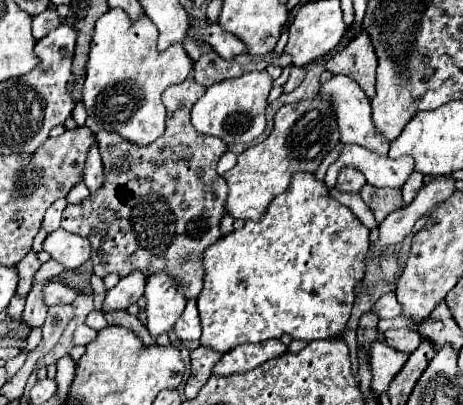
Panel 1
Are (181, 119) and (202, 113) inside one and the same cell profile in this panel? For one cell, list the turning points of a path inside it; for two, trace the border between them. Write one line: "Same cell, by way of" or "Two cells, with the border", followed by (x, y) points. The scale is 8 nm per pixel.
Two cells, with the border (206, 89), (205, 94), (195, 102), (191, 110), (192, 125), (201, 134), (221, 138), (225, 144), (228, 144), (229, 148)

